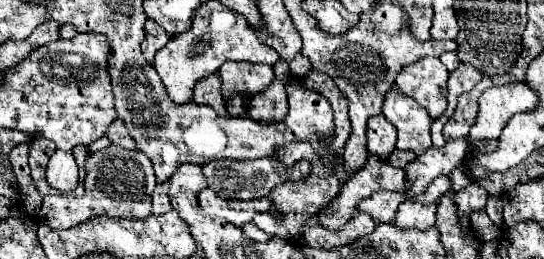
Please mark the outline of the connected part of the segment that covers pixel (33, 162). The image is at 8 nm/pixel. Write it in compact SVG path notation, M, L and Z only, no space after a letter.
M45 137L33 139L31 153L29 153L29 167L31 167L31 181L41 197L57 195L57 193L53 193L53 187L49 187L49 183L45 181L45 167L47 167L49 155L53 151L55 151L55 147L49 139L45 139Z

